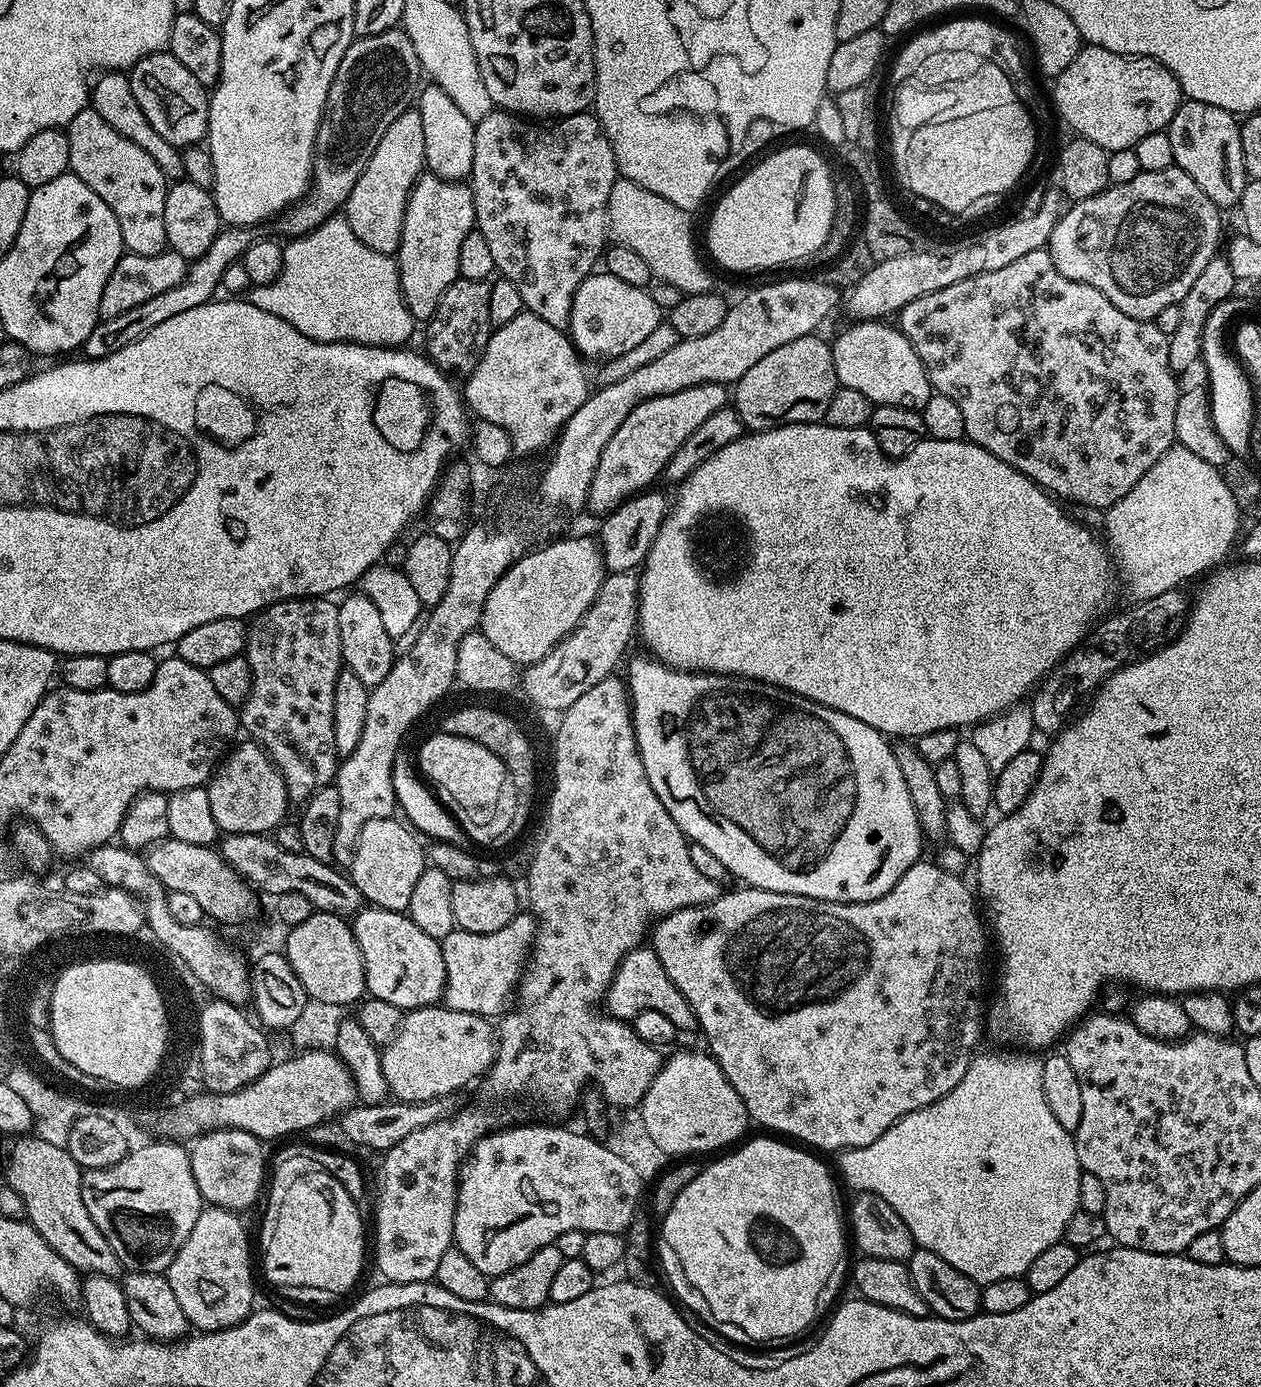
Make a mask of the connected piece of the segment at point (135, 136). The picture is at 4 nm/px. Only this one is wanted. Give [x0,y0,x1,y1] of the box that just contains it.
[90,70,184,182]

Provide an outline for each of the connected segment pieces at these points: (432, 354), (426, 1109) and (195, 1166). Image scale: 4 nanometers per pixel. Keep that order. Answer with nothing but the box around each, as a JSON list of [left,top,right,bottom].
[[426,278,494,374],[339,1095,458,1154],[188,1128,265,1210]]

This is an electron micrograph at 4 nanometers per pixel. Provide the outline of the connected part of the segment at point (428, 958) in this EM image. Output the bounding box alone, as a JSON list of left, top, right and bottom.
[350,906,446,1010]

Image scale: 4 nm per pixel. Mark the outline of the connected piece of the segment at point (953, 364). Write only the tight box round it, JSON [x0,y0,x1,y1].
[898,249,1182,510]

